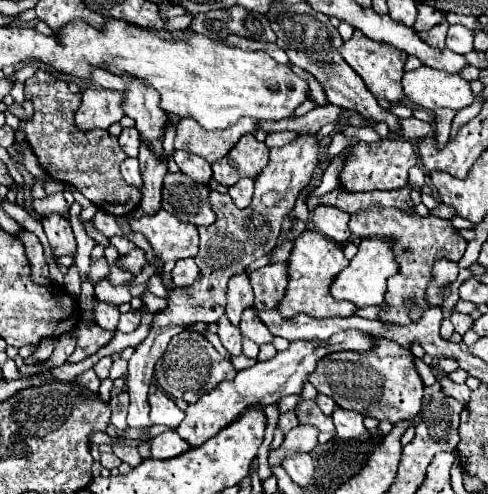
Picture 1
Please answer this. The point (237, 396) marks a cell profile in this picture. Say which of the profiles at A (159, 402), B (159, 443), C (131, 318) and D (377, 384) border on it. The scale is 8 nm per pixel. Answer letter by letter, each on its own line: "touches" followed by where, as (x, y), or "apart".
A: touches (182, 419)
B: touches (182, 439)
C: apart
D: touches (338, 351)

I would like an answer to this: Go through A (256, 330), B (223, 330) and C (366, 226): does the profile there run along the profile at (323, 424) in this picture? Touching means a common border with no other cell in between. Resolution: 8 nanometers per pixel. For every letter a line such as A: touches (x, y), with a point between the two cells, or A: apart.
A: apart
B: apart
C: apart

